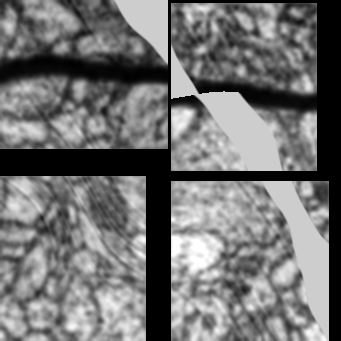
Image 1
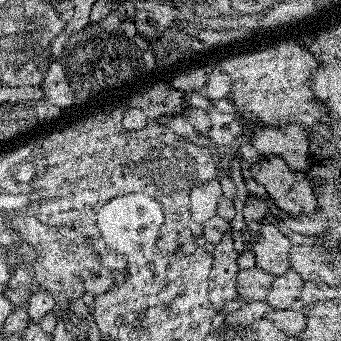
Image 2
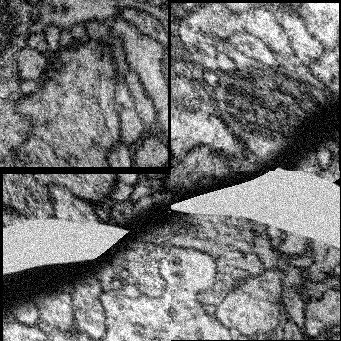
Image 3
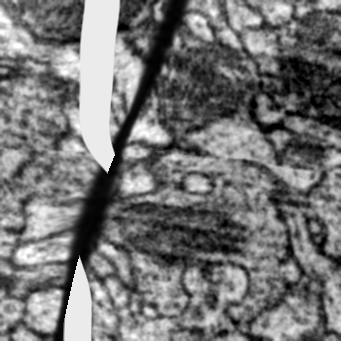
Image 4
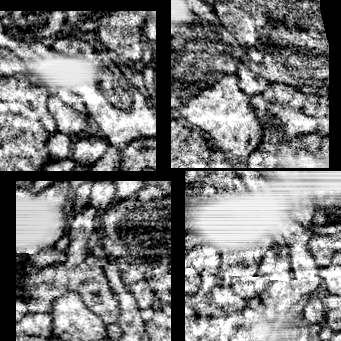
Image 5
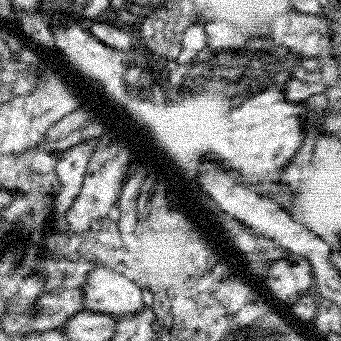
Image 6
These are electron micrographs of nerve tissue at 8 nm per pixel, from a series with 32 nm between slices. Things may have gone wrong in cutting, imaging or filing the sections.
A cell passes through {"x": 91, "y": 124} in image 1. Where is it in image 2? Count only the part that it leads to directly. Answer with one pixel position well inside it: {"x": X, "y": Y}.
{"x": 197, "y": 118}

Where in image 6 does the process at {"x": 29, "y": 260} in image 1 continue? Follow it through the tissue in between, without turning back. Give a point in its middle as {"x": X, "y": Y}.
{"x": 117, "y": 294}

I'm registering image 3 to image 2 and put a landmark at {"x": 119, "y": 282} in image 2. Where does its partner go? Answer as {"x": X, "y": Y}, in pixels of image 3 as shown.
{"x": 206, "y": 312}

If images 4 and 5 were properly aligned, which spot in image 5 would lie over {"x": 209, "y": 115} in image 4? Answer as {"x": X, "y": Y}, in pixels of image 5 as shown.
{"x": 194, "y": 86}

